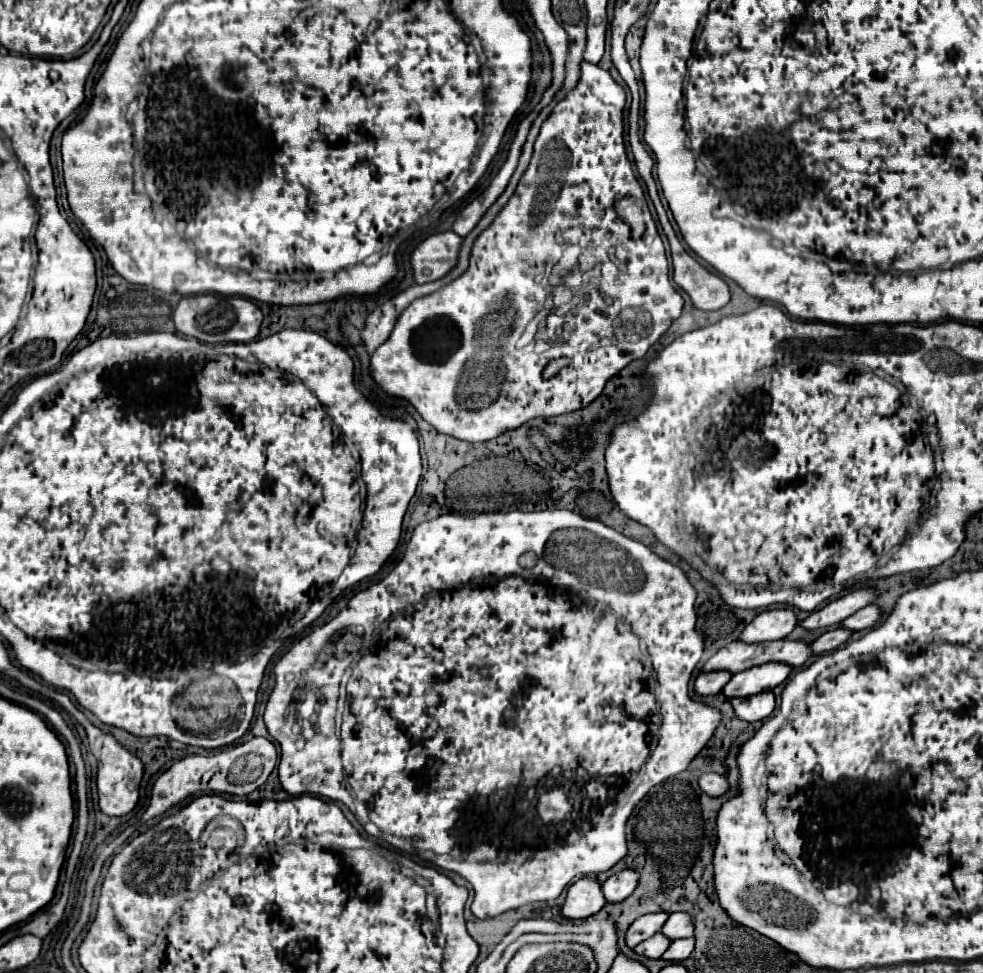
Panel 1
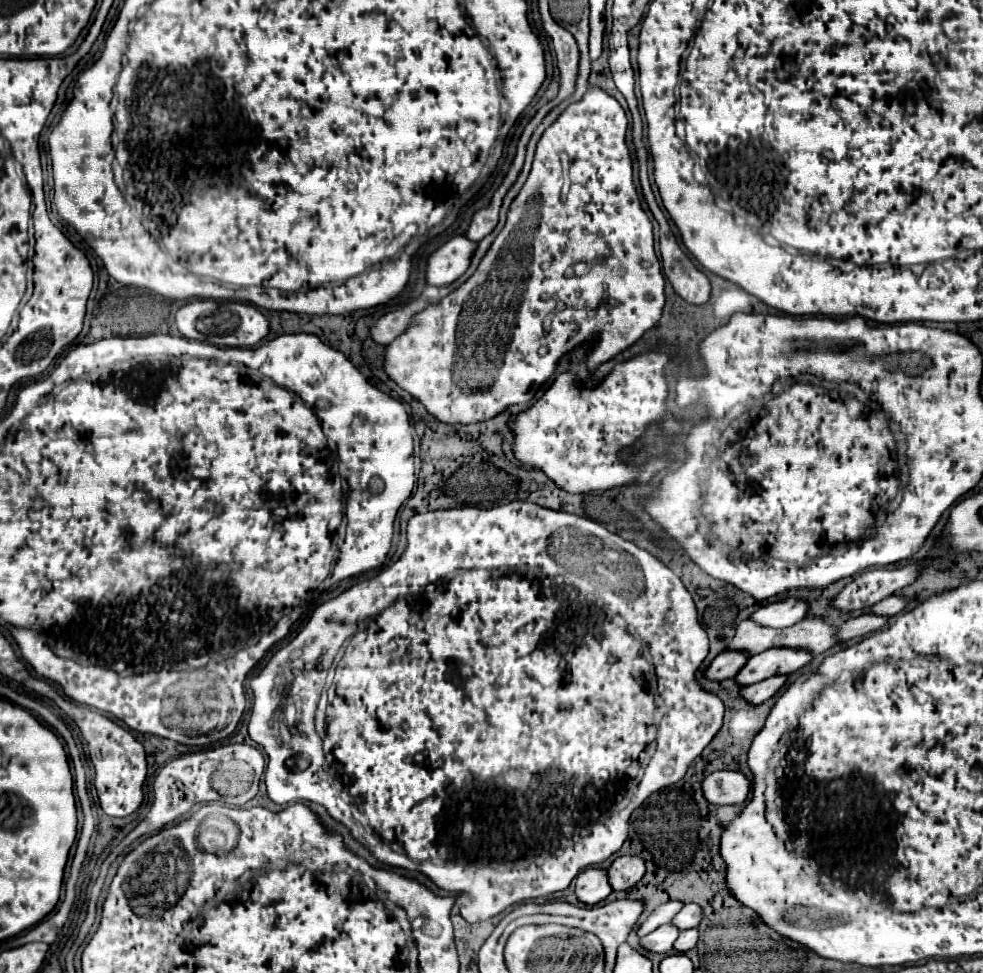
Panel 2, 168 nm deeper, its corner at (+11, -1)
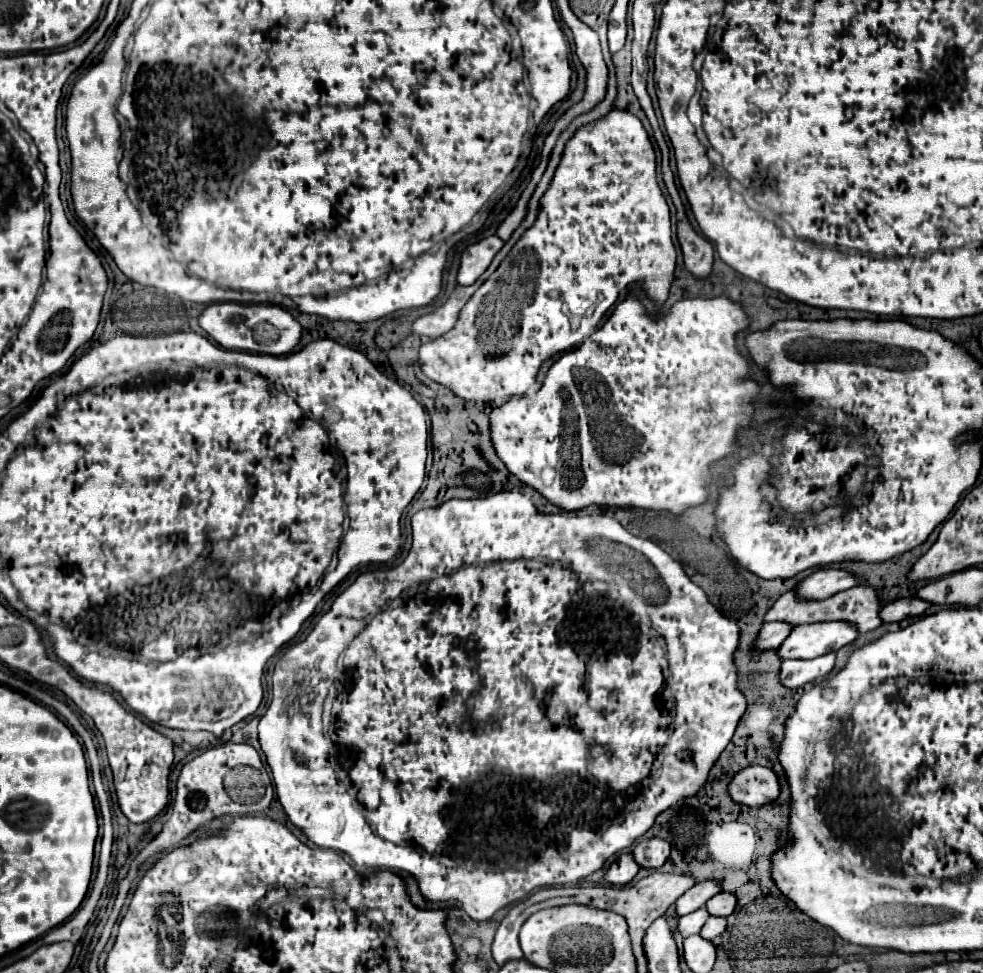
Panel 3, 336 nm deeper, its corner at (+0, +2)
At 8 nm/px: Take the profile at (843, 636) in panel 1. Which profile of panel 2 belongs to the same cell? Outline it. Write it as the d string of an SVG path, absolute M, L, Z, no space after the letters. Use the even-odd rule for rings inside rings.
M865 613L865 615L859 615L855 619L849 619L839 629L839 641L847 641L847 639L853 639L853 637L865 637L865 635L881 629L887 621L889 621L889 617L871 615L871 613Z

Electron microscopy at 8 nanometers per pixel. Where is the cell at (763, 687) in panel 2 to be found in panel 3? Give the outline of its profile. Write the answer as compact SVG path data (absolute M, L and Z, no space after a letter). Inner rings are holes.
M824 654L814 660L784 660L780 668L780 684L786 688L800 688L834 668L836 654Z

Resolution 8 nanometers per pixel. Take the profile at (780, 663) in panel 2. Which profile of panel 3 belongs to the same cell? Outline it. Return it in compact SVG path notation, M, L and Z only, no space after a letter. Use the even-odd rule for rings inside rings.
M816 622L796 626L776 650L780 660L812 660L850 644L858 636L848 622Z

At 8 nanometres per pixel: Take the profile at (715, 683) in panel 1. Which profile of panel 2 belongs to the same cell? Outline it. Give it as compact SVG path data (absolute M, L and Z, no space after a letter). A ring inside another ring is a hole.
M727 649L727 651L723 651L721 655L717 655L713 659L713 663L709 665L705 675L709 679L715 679L715 681L729 679L729 677L737 675L743 669L743 665L747 663L749 657L751 655L747 651L743 651L743 649Z

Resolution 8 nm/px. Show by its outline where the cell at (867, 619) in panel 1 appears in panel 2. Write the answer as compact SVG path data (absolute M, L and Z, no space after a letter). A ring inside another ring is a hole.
M891 595L891 597L885 597L883 601L875 603L875 605L871 607L871 613L875 613L875 615L889 615L889 617L891 617L891 615L901 613L905 607L907 607L907 599L905 599L905 597Z

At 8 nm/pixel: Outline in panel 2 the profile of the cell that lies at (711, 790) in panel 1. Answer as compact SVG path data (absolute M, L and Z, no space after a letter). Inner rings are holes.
M715 771L703 781L703 793L713 805L741 805L749 791L751 781L741 771Z

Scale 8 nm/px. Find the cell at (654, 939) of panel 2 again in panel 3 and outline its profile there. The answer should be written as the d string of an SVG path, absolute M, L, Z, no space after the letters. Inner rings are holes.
M700 908L700 910L692 912L692 914L682 916L682 918L678 920L676 930L678 930L684 938L686 938L686 936L692 936L692 934L698 934L700 928L704 926L704 920L708 920L708 918L710 918L710 914L706 912L706 908Z

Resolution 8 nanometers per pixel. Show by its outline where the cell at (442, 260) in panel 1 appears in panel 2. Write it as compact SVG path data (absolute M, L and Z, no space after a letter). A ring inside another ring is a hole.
M453 237L441 245L427 261L427 283L447 287L457 281L469 269L475 249L477 243L467 237Z

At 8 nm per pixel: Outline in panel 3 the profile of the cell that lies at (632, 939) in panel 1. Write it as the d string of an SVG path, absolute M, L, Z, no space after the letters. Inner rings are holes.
M704 880L704 882L694 884L688 892L684 892L684 894L676 900L676 904L674 904L676 914L678 914L678 916L684 916L684 914L690 914L690 912L702 908L702 906L704 906L714 894L718 894L718 892L720 892L720 886L718 886L716 882L712 882L712 880Z

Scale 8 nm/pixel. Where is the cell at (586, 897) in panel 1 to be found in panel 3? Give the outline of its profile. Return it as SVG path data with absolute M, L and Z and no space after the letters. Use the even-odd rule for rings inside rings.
M622 854L618 860L614 860L610 864L610 868L606 870L604 882L610 886L626 886L636 874L638 874L638 864L634 862L632 854Z

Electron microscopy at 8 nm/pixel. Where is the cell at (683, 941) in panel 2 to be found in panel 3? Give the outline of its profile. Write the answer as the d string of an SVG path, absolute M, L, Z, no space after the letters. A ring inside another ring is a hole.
M710 916L708 922L704 924L704 928L700 930L700 936L704 936L706 940L714 940L716 936L720 936L726 928L726 918L714 918Z

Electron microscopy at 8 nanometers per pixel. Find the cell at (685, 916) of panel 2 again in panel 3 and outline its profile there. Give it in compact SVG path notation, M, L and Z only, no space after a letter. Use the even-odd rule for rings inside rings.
M718 892L716 896L712 896L712 900L708 900L706 908L708 908L708 914L710 916L730 916L732 910L736 906L736 898L728 892Z

